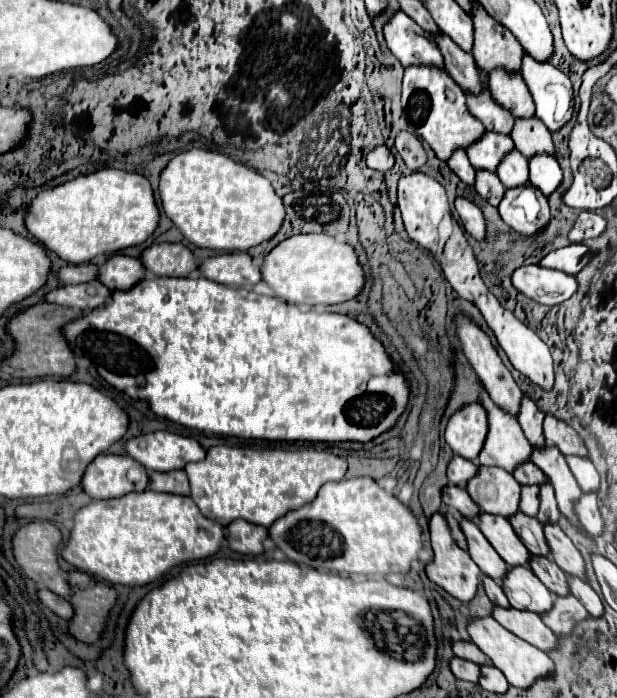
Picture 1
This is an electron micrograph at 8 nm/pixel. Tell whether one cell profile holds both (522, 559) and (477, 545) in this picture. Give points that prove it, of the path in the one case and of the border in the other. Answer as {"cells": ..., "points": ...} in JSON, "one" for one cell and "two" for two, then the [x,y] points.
{"cells":"two","points":[[475,520],[475,524],[480,528],[482,535],[492,545],[494,551],[507,563],[507,566]]}

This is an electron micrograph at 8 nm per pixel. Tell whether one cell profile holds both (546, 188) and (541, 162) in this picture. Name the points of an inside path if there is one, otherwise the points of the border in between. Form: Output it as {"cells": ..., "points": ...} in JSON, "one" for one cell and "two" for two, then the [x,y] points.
{"cells":"one","points":[[547,175]]}

